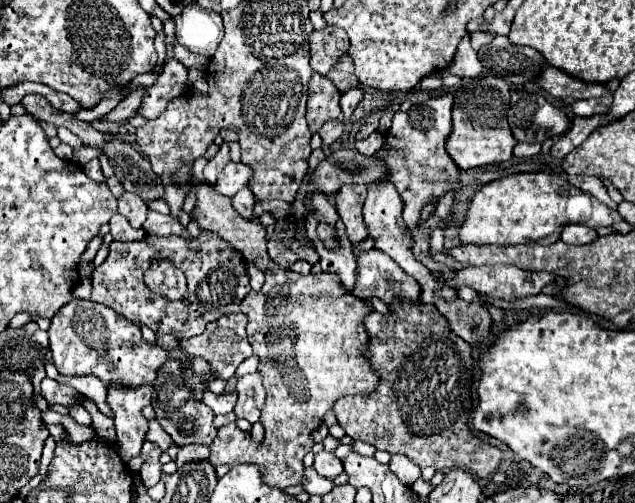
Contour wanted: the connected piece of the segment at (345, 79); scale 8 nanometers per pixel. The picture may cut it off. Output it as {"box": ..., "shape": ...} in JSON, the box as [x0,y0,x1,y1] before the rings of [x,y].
{"box":[326,56,358,92],"shape":[[[342,56],[340,62],[326,74],[326,78],[340,90],[340,92],[346,92],[352,84],[358,86],[358,80],[354,76],[354,68],[352,68],[352,58],[350,56]]]}

